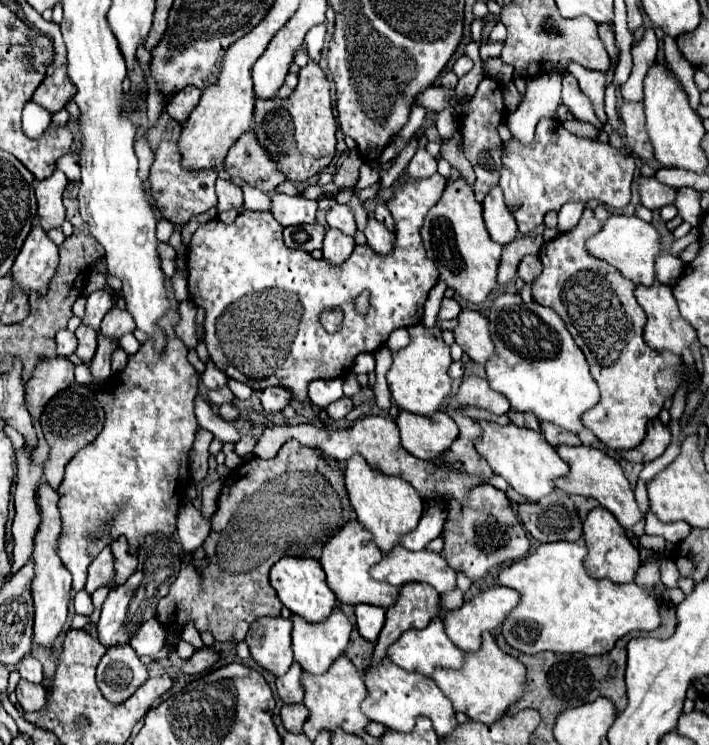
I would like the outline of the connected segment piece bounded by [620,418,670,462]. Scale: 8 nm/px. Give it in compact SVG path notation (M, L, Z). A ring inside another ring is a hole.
M656 418L648 424L646 438L636 448L632 448L628 452L620 452L620 454L622 454L622 458L626 458L630 462L650 462L650 460L656 460L658 456L662 456L664 450L668 448L668 444L670 444L670 430Z

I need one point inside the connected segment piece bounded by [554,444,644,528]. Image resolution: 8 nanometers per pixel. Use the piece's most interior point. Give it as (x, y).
(593, 474)

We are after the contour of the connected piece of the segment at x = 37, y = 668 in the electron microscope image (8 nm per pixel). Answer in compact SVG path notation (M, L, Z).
M28 654L26 658L20 660L18 672L20 672L20 676L22 676L24 680L28 680L28 682L36 682L36 684L42 682L42 664L40 664L32 654Z

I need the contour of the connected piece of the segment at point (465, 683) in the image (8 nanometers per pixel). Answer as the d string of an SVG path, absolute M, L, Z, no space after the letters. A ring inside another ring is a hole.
M490 632L482 634L482 648L478 652L466 652L466 664L454 672L452 668L436 668L432 680L440 686L440 690L452 700L456 712L464 712L470 720L492 724L500 716L506 714L508 706L516 702L524 694L524 678L526 668L504 654Z

